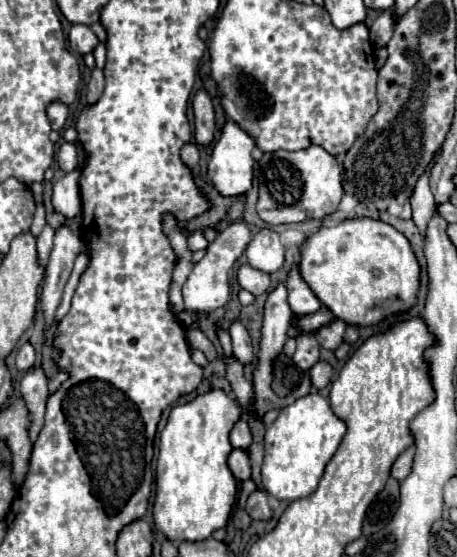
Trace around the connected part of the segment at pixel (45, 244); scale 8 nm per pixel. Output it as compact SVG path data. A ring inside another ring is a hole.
M46 224L42 232L38 234L38 256L40 256L42 266L48 264L48 256L52 252L52 238L54 238L54 228Z

